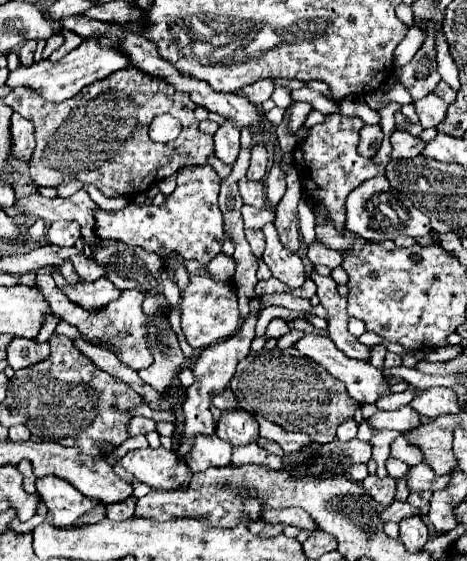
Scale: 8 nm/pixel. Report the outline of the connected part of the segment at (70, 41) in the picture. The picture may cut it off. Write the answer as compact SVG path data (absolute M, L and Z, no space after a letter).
M61 29L61 35L63 35L65 43L63 43L57 51L65 51L65 55L67 55L69 51L77 49L77 47L83 43L83 37L79 37L77 33L73 33L73 31L69 31L69 29Z

